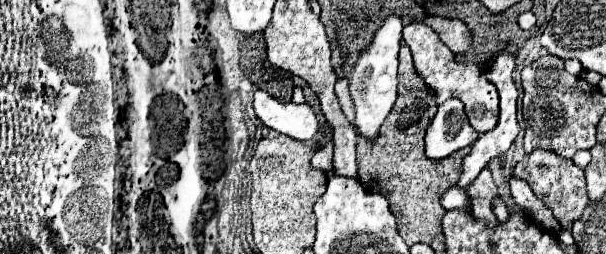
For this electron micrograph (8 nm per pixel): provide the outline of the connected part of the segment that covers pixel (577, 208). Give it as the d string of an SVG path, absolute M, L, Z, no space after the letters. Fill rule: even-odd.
M532 150L530 154L522 156L520 162L512 170L514 178L522 178L530 184L536 196L554 212L556 220L564 230L572 230L572 224L582 216L584 208L588 206L588 192L584 182L584 170L578 168L572 160L558 156L552 150Z

